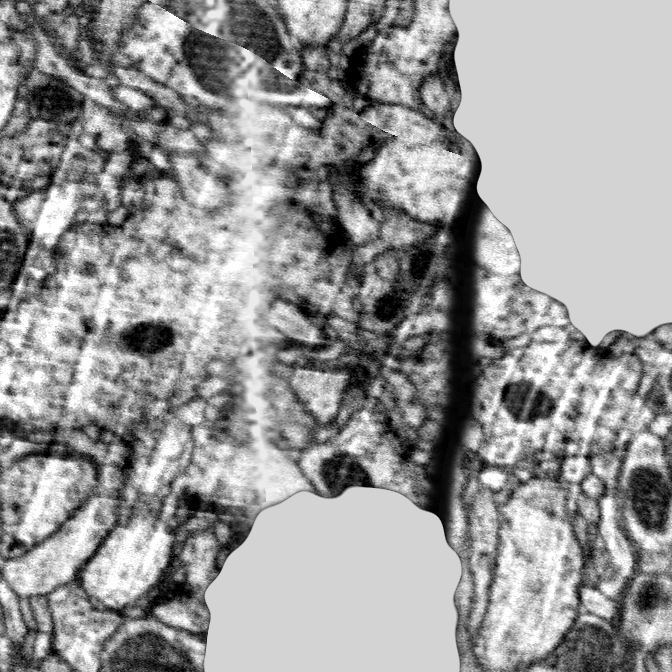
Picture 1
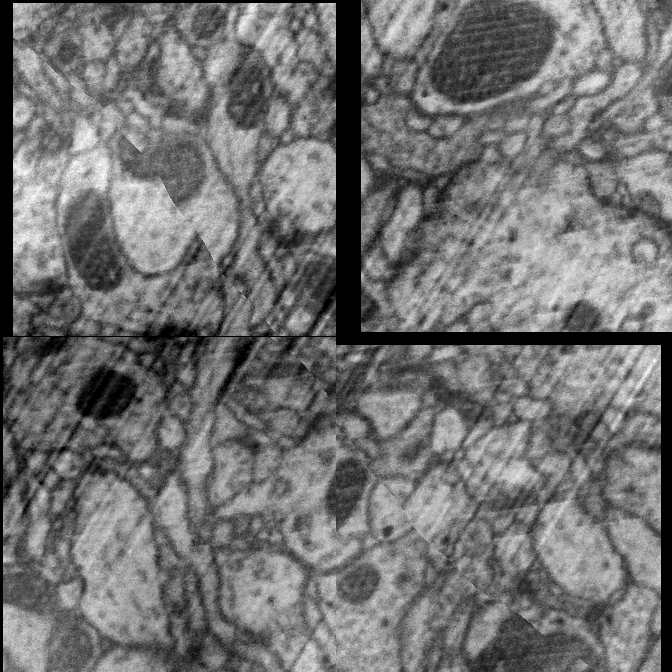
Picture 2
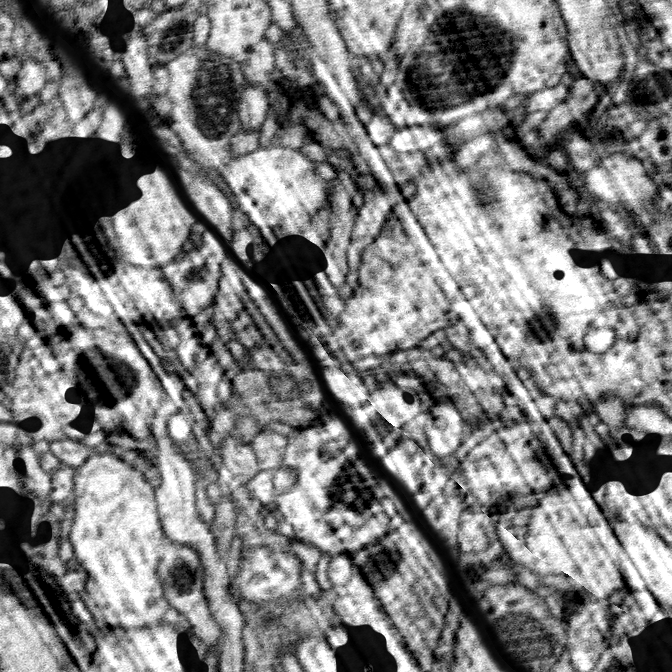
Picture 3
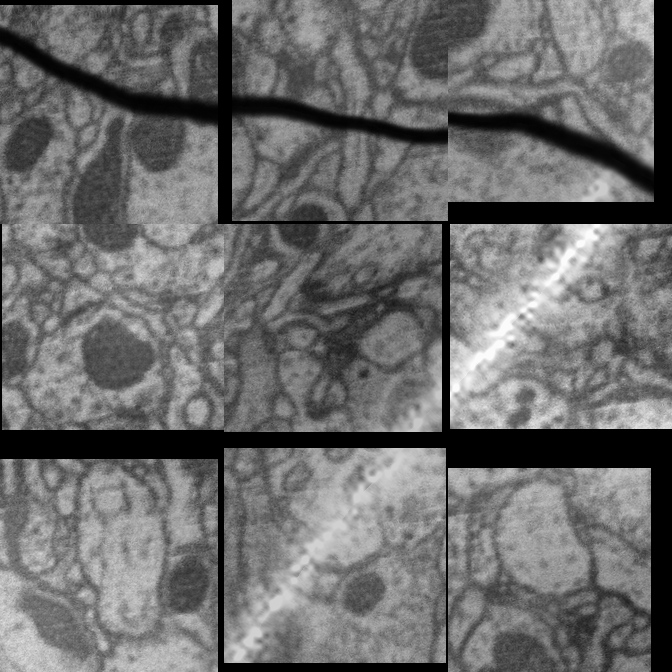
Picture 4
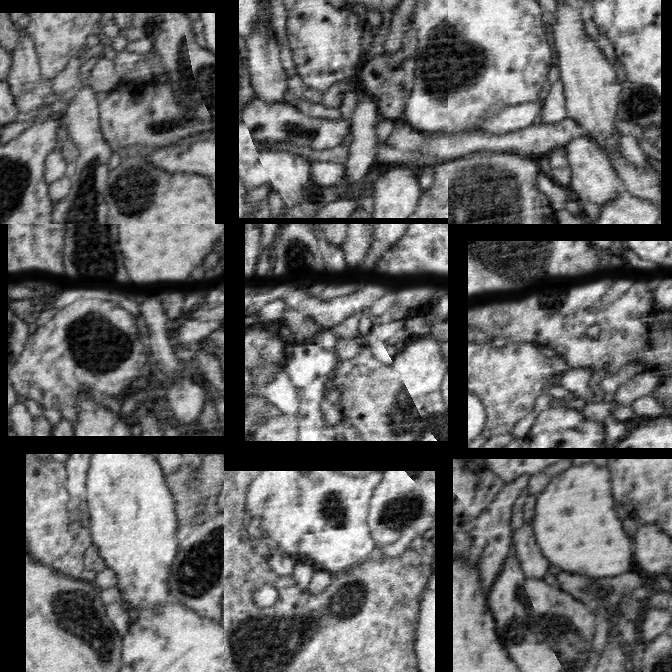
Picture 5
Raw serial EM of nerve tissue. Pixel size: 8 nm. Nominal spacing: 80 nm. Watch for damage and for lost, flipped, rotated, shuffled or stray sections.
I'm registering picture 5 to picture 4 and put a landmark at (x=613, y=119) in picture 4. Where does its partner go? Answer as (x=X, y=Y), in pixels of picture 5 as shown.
(x=627, y=157)

